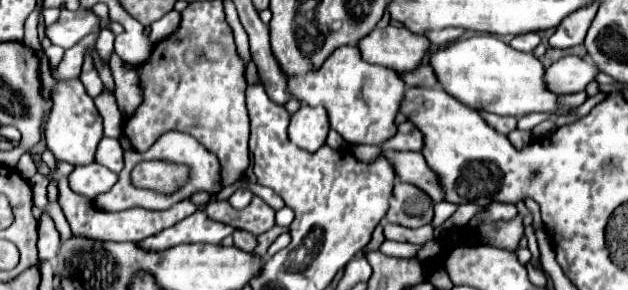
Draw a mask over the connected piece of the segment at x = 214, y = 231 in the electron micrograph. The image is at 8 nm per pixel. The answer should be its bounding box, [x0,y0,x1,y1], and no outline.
[138,212,234,252]

